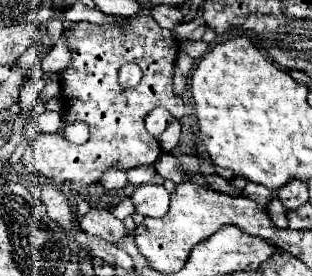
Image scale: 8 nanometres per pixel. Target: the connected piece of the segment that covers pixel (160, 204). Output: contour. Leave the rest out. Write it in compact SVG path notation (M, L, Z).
M144 184L144 186L136 186L134 188L130 200L134 202L138 214L162 218L168 212L170 194L168 194L168 190L164 186Z

